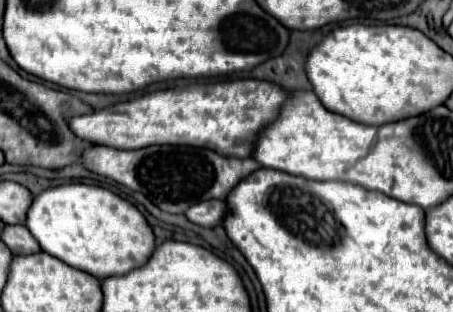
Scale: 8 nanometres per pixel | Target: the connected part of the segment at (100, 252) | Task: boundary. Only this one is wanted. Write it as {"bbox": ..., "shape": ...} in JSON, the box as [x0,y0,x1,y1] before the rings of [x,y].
{"bbox":[26,183,156,281],"shape":[[[84,183],[52,187],[34,197],[26,227],[36,237],[42,251],[100,281],[142,267],[156,249],[152,227],[132,203],[104,187]]]}

